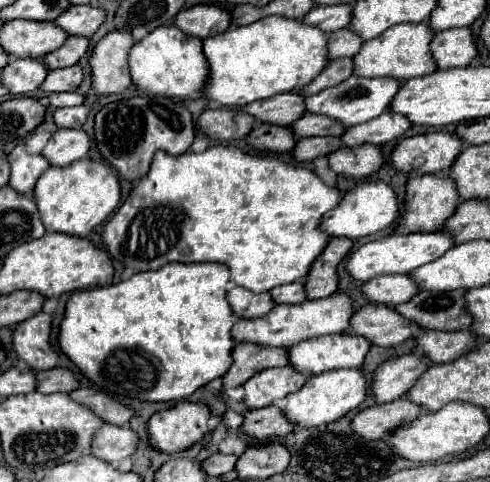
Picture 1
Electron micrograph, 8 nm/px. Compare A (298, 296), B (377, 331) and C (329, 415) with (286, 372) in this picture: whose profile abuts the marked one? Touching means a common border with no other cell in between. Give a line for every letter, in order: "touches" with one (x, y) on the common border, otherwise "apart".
A: apart
B: apart
C: touches (295, 391)

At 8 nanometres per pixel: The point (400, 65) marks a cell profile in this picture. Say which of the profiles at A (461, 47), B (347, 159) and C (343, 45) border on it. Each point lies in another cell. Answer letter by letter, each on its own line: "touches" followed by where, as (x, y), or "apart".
A: touches (430, 52)
B: apart
C: touches (359, 49)

